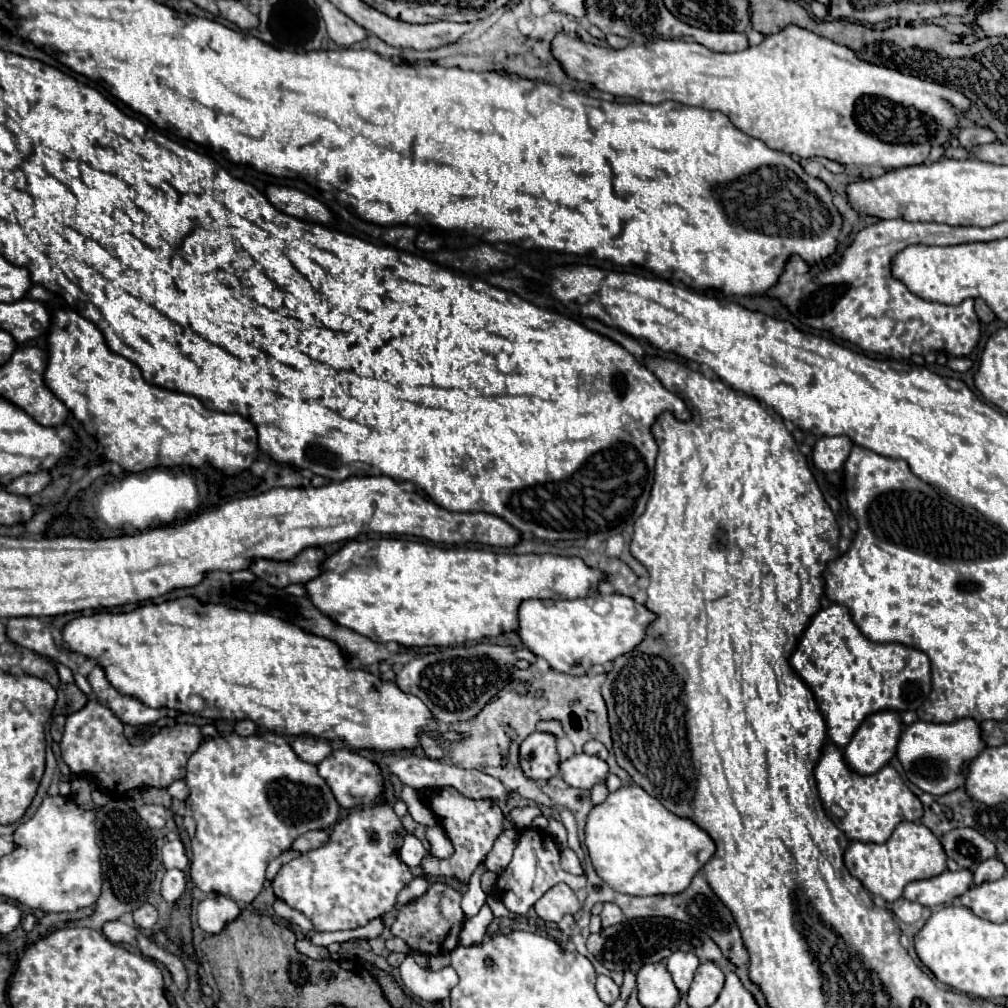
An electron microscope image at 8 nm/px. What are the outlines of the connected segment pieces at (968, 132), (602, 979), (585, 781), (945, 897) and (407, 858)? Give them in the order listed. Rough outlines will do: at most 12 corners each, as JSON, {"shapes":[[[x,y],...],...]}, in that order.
{"shapes":[[[962,127],[958,141],[964,149],[998,141],[988,127]],[[606,975],[598,977],[596,989],[606,1005],[618,999],[620,987]],[[578,753],[560,761],[570,787],[592,789],[608,777],[598,757]],[[968,869],[912,881],[902,897],[924,907],[950,903],[972,885]],[[408,833],[398,857],[408,867],[418,867],[428,851]]]}

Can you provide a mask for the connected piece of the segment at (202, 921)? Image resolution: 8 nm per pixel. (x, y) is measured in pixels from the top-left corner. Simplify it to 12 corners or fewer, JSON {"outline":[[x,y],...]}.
{"outline":[[212,895],[198,905],[198,925],[220,933],[240,912],[234,900]]}

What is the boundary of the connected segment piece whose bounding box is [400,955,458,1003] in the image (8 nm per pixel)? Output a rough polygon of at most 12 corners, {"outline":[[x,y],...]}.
{"outline":[[410,955],[400,975],[410,993],[428,1003],[448,999],[458,975],[428,971]]}

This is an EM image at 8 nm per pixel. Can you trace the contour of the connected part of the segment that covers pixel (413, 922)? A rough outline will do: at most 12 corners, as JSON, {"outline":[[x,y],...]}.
{"outline":[[436,883],[400,907],[392,935],[438,955],[458,945],[460,891]]}

